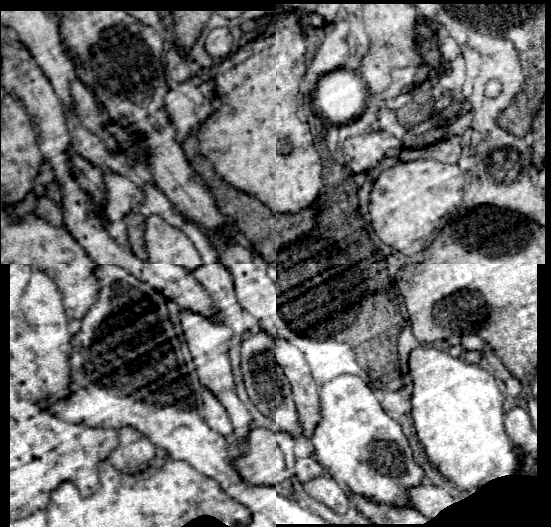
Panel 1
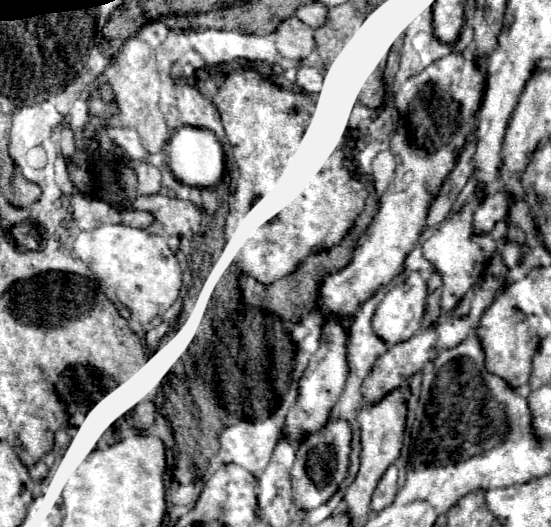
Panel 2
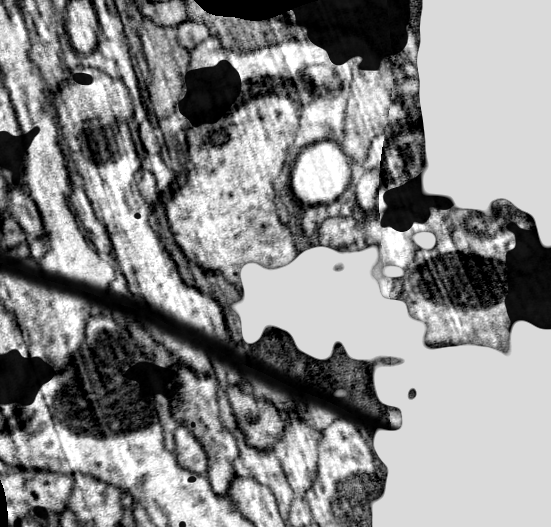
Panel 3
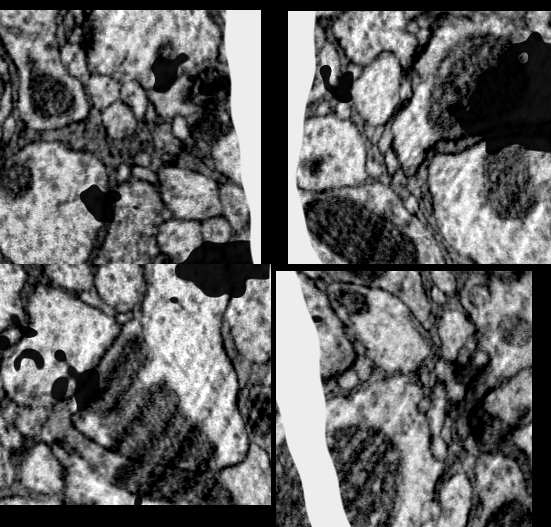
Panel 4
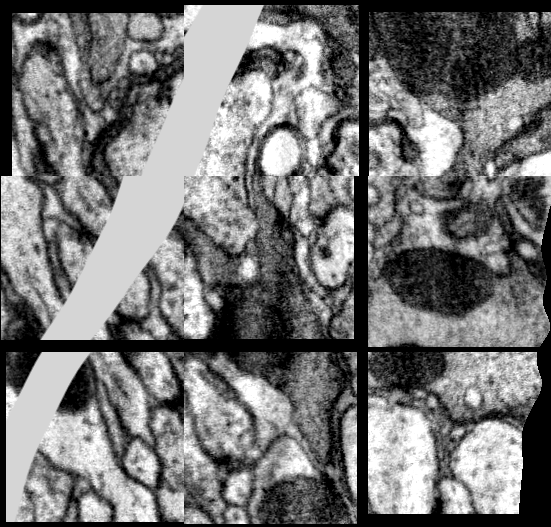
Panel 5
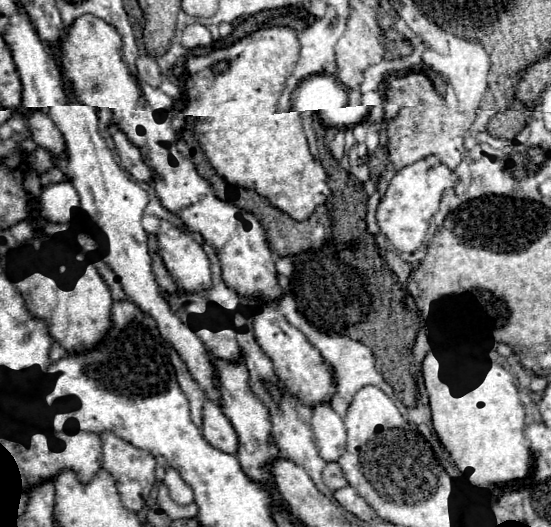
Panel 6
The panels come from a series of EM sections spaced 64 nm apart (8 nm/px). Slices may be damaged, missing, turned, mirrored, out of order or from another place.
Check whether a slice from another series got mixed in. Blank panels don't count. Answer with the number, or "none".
4

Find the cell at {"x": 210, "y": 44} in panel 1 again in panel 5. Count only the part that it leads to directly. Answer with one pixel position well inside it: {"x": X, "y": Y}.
{"x": 142, "y": 63}

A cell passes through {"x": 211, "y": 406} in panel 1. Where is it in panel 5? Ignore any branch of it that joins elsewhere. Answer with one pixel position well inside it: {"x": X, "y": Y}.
{"x": 142, "y": 462}

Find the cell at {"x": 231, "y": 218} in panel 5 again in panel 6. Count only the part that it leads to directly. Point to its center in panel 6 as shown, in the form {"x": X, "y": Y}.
{"x": 253, "y": 134}

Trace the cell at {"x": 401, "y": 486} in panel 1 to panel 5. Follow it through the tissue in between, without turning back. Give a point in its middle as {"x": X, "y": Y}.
{"x": 296, "y": 512}

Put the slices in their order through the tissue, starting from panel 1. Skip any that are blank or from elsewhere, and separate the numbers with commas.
1, 2, 3, 6, 5

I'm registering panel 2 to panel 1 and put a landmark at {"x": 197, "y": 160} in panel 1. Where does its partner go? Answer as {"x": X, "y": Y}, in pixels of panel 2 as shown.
{"x": 368, "y": 217}

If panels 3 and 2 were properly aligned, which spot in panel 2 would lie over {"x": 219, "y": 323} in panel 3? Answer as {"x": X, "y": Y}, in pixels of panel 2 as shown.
{"x": 313, "y": 302}

